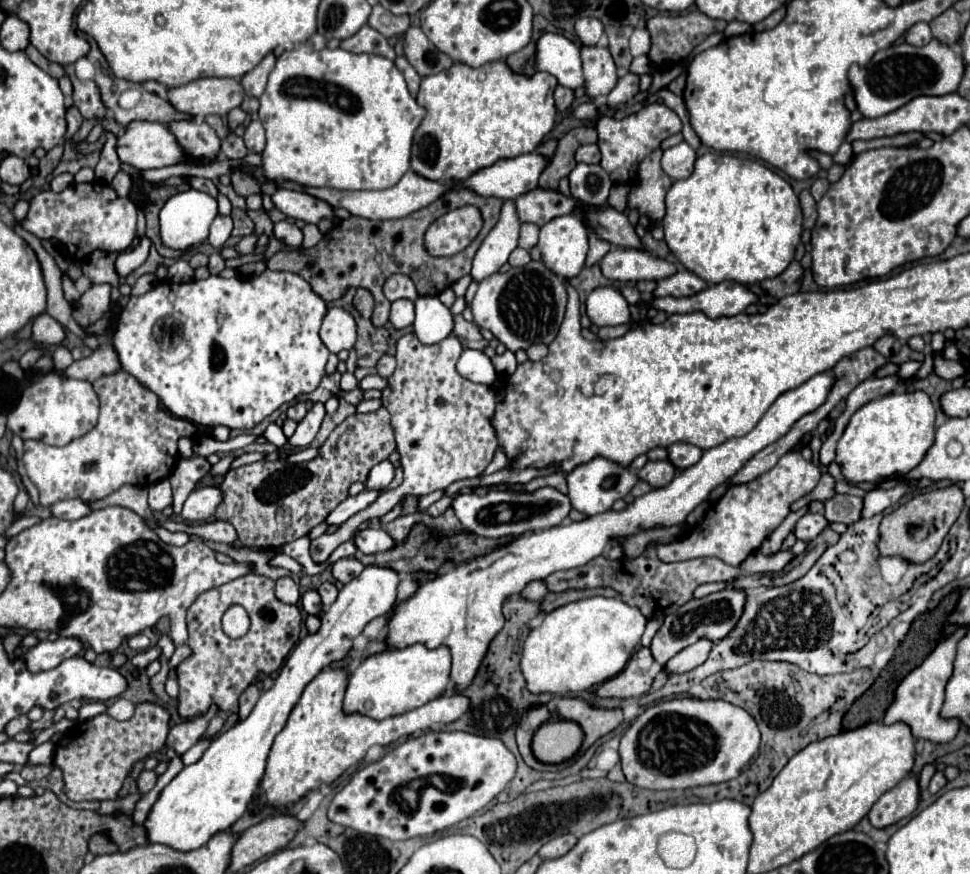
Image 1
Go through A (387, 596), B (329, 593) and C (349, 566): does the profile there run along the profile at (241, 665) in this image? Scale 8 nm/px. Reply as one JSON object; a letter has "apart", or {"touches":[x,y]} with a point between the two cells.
{"A":{"touches":[286,658]},"B":"apart","C":"apart"}

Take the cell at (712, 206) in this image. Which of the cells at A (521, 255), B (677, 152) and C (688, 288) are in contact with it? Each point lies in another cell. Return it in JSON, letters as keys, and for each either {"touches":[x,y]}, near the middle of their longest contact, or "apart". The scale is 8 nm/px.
{"A":"apart","B":{"touches":[690,174]},"C":{"touches":[695,274]}}

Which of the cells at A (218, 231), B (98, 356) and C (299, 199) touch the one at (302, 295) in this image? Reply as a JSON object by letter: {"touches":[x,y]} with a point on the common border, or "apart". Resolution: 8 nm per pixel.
{"A":"apart","B":{"touches":[117,353]},"C":"apart"}

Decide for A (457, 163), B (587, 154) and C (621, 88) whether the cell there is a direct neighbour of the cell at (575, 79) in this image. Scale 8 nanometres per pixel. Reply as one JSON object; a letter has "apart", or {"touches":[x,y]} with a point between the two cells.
{"A":{"touches":[550,74]},"B":"apart","C":"apart"}

